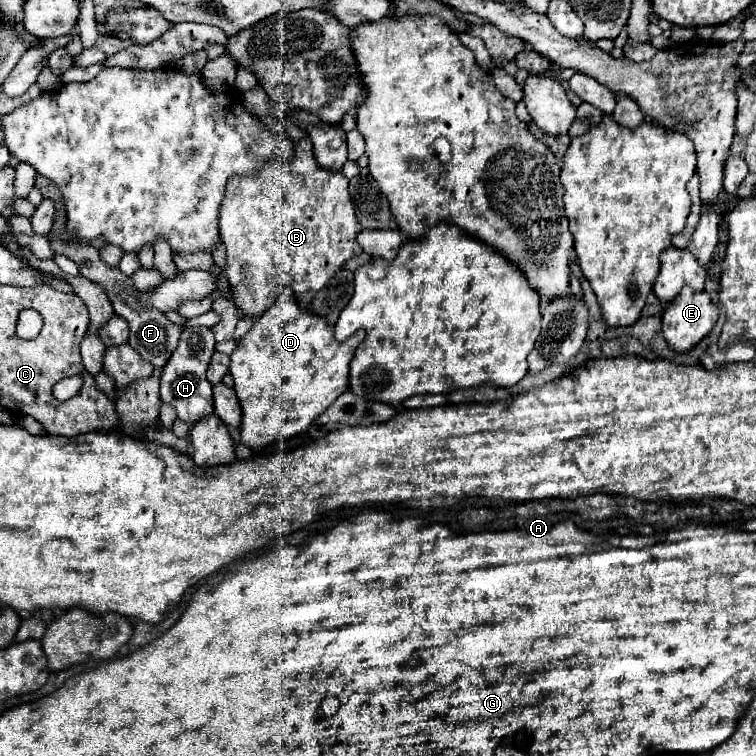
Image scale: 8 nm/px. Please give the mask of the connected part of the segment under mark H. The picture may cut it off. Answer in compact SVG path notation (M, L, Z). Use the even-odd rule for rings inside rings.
M192 327L184 329L180 343L172 357L168 359L162 377L160 377L160 397L164 403L172 405L178 413L178 419L194 425L202 417L208 417L214 413L214 403L212 403L212 385L206 379L206 367L210 363L210 357L214 353L214 335L208 327Z

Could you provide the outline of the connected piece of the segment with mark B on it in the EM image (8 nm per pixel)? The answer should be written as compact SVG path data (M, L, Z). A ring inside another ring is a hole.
M308 141L296 147L292 161L272 161L264 171L254 177L230 177L220 205L218 221L228 255L226 277L230 281L230 299L242 315L252 319L260 317L276 301L280 289L284 287L292 287L298 305L306 309L312 303L314 295L328 283L328 279L350 257L362 253L356 241L356 235L362 227L350 201L348 179L342 173L322 169L314 159Z

